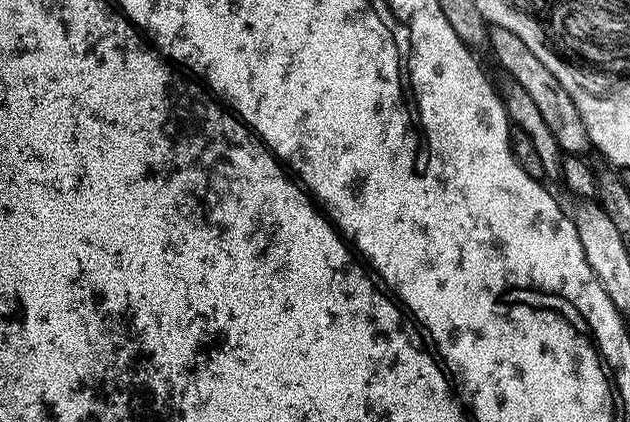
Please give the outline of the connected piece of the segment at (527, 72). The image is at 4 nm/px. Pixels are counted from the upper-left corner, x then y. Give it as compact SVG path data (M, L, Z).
M493 28L488 35L490 51L496 55L496 61L508 72L507 76L516 81L524 90L530 94L530 99L534 99L538 111L542 114L542 119L546 119L550 131L554 131L554 139L558 139L561 149L568 155L584 155L590 149L590 125L579 114L570 91L558 83L558 78L546 67L534 52L526 47L518 39L517 35L511 34L500 28Z

